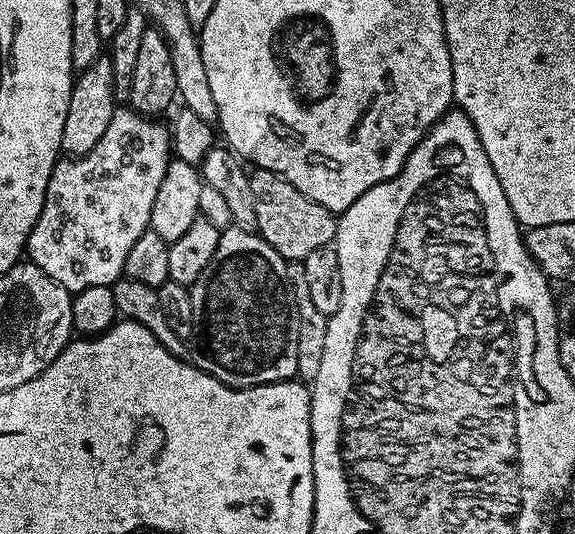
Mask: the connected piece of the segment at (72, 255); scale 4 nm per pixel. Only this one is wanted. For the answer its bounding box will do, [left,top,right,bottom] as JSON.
[25,107,172,294]

